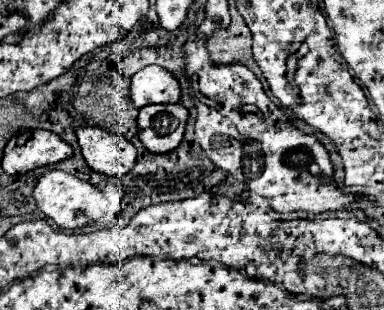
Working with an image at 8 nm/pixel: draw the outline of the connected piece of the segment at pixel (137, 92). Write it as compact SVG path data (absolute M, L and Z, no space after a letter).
M146 66L132 76L130 92L136 108L148 104L176 104L180 100L180 82L162 66Z

